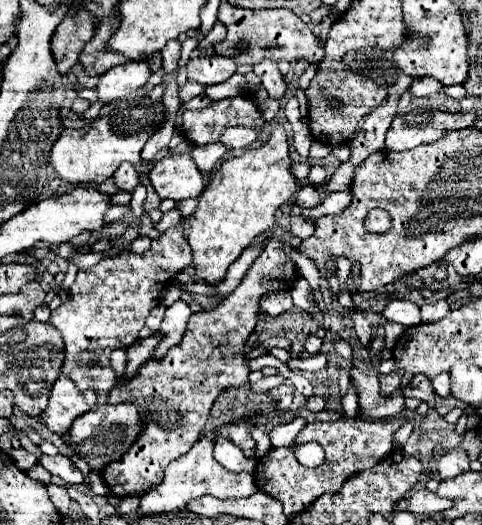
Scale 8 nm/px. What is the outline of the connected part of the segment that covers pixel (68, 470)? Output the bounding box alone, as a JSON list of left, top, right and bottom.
[37,454,85,484]

